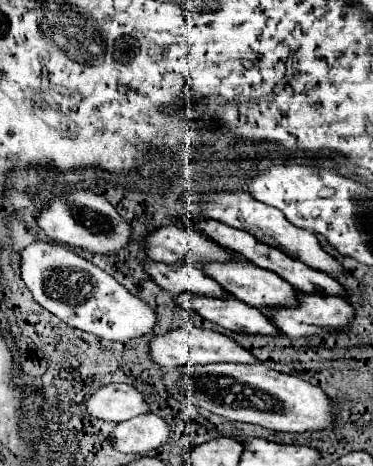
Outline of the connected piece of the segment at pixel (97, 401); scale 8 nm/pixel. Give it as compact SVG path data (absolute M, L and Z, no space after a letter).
M111 383L89 397L87 411L97 419L121 423L131 417L149 413L149 403L141 391L133 389L133 385Z

